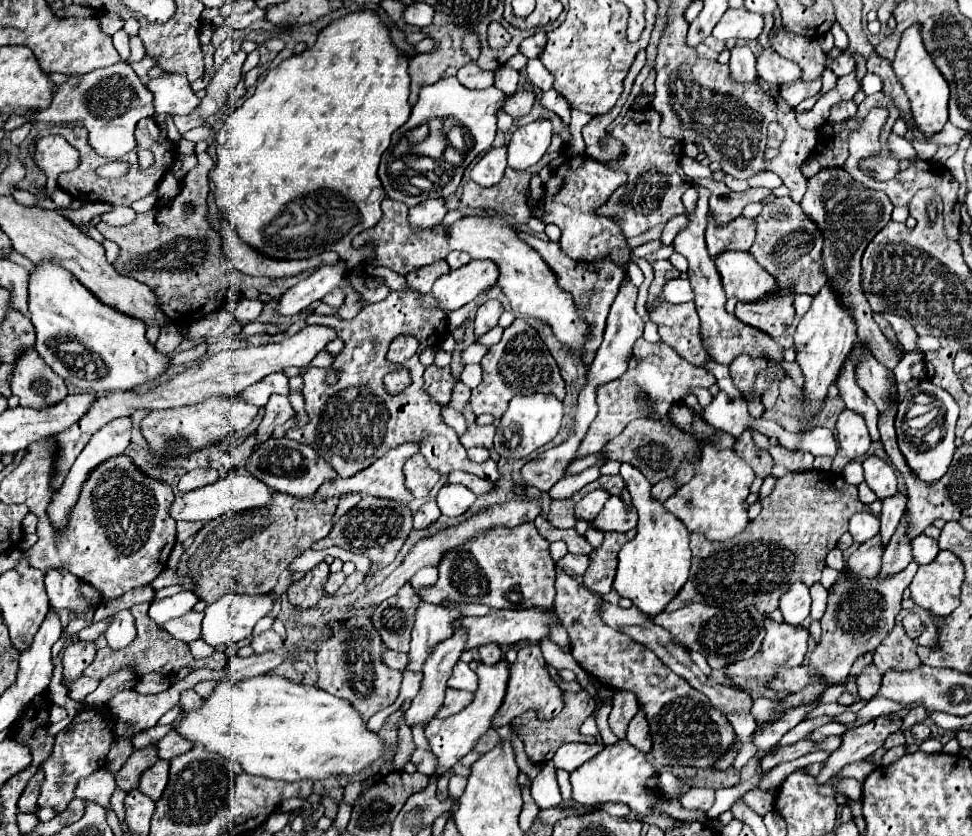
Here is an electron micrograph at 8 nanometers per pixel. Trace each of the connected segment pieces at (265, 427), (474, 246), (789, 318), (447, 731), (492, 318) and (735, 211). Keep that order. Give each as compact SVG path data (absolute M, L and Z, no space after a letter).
M273 395L269 399L267 407L265 407L265 417L263 417L263 421L257 427L257 441L255 441L253 449L257 449L263 443L263 439L269 439L271 433L273 433L273 429L277 425L285 423L287 419L291 419L293 415L295 415L295 411L293 411L289 399L283 397L283 395Z
M385 199L381 203L381 209L383 209L381 221L373 229L367 229L353 239L353 247L357 249L373 243L373 255L369 257L369 263L373 267L389 267L399 275L407 275L409 271L445 259L451 251L465 251L471 255L471 259L491 259L499 267L497 285L507 295L511 309L515 313L547 321L553 327L555 337L571 347L573 357L577 361L583 359L581 345L589 339L589 327L579 319L573 297L567 291L559 289L555 275L547 269L539 253L517 235L517 229L509 221L501 217L473 215L463 217L447 227L437 225L431 227L429 231L413 231L413 227L409 227L407 221L409 211L405 203Z
M781 289L777 295L761 299L757 303L737 303L735 315L741 319L741 323L765 331L771 337L779 337L795 319L793 299L793 291Z
M503 659L497 665L485 665L479 663L477 667L477 675L479 675L479 689L475 693L475 701L463 709L461 713L449 717L449 719L433 719L427 727L425 727L425 737L429 741L431 753L437 757L437 769L433 773L435 779L439 779L443 773L451 771L461 757L465 757L475 743L479 741L479 737L491 727L491 719L497 713L499 705L503 703L505 691L507 691L507 679L509 679L509 663Z
M487 301L477 309L477 317L475 317L475 337L485 335L489 329L493 329L499 321L503 313L503 307L499 301Z
M697 179L695 185L703 185L711 191L709 211L713 213L713 217L721 225L725 225L729 219L735 219L737 215L741 215L741 211L747 203L761 201L763 197L767 197L771 193L769 189L763 189L763 187L749 189L749 191L743 191L743 193L735 193L735 191L727 189L725 183L715 181L715 179Z

